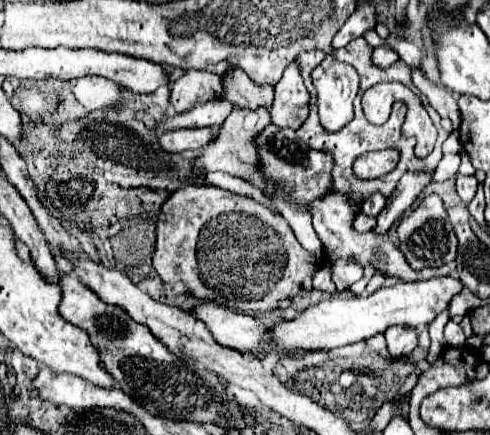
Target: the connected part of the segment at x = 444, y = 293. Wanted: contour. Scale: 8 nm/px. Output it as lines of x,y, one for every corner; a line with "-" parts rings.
439,276
439,278
429,278
429,280
415,280
415,282
385,286
385,288
379,288
371,296
329,298
297,314
295,320
275,324
271,328
271,336
275,340
273,348
277,352
331,350
331,348
347,346
347,344
383,334
391,326
405,326
405,328
429,326
435,320
435,316
443,312
453,300
453,296
459,294
461,290
463,290
463,282
459,278

